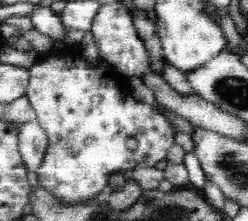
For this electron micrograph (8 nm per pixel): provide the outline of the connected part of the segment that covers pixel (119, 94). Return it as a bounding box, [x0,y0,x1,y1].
[24,48,175,202]

